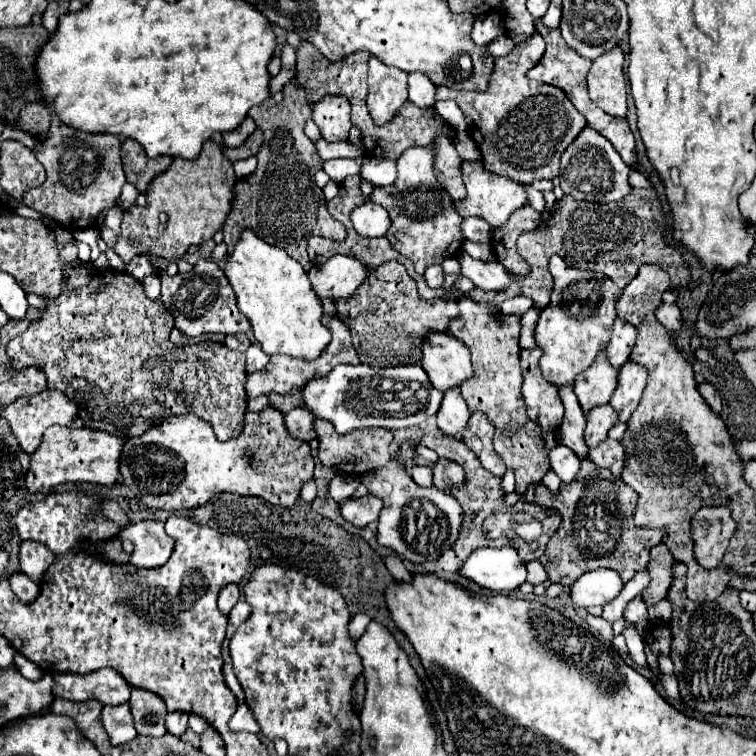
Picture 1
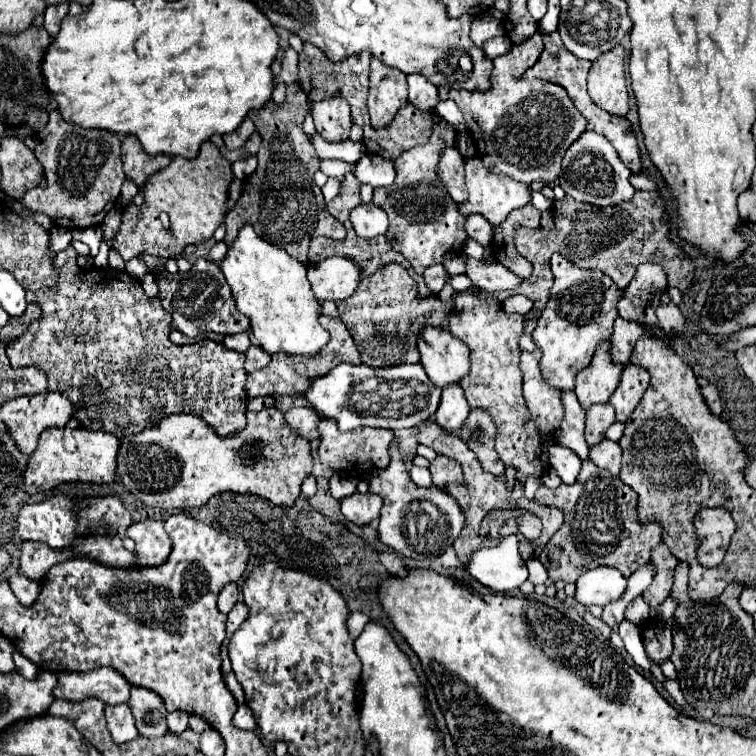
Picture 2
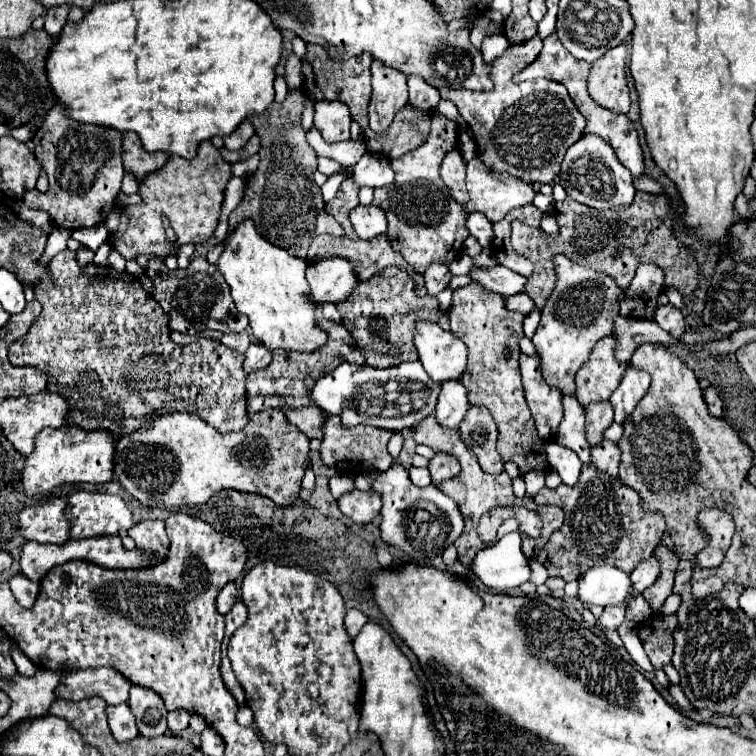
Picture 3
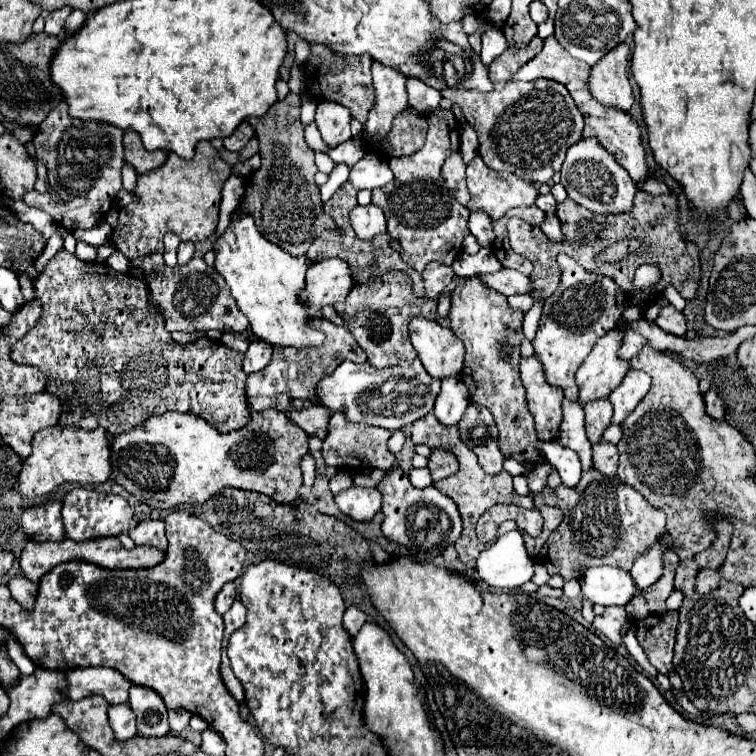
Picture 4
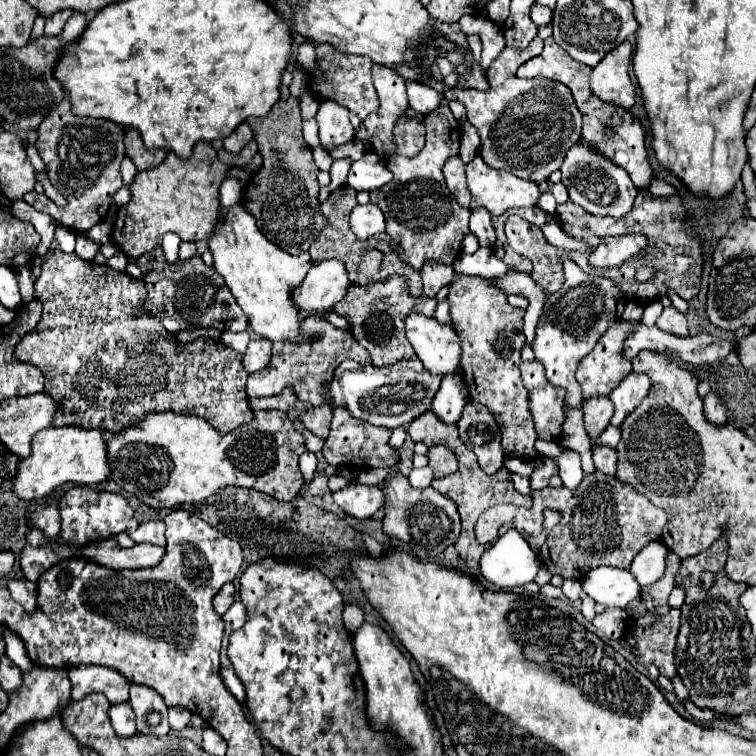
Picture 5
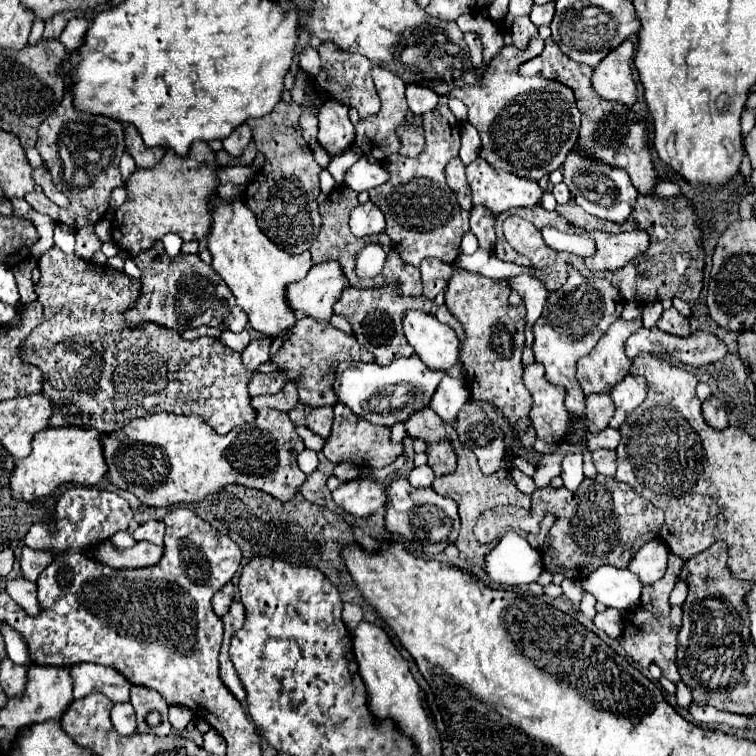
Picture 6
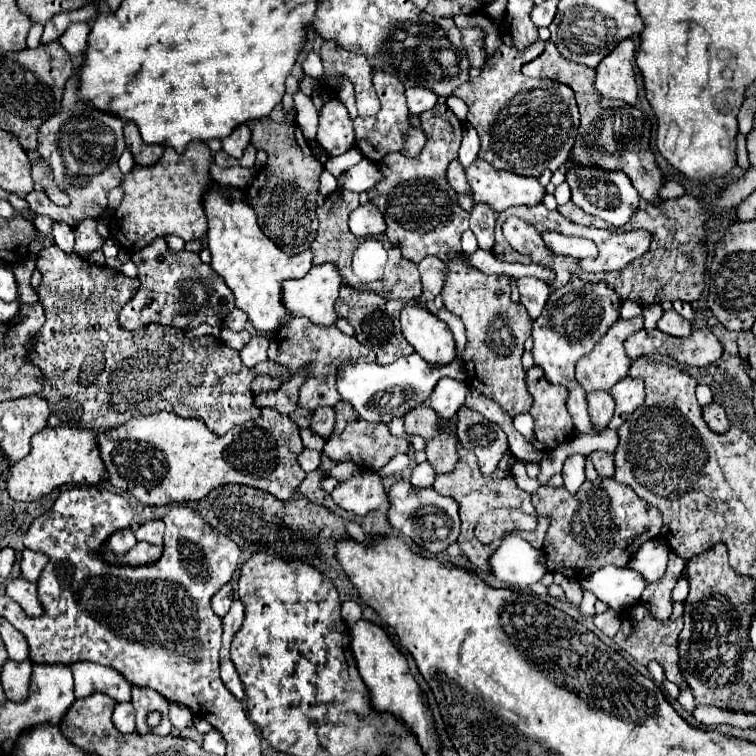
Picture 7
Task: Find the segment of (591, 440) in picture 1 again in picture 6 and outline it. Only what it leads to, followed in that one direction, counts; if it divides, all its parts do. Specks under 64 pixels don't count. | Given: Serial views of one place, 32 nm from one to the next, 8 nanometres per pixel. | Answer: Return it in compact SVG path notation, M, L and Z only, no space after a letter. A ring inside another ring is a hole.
M596 394L586 398L586 428L590 434L602 432L614 416L614 404L608 394Z

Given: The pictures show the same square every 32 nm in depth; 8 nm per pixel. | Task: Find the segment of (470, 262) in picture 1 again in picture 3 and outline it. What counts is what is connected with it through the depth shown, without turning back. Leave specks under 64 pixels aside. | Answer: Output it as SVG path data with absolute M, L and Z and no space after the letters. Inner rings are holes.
M500 264L494 266L494 268L488 268L488 270L484 270L484 268L474 268L474 270L470 272L470 278L472 278L474 282L478 282L484 290L496 292L496 294L504 294L504 296L522 292L522 288L524 288L524 284L526 284L526 278L524 278L524 276L520 276L520 274L504 268L504 266L500 266Z

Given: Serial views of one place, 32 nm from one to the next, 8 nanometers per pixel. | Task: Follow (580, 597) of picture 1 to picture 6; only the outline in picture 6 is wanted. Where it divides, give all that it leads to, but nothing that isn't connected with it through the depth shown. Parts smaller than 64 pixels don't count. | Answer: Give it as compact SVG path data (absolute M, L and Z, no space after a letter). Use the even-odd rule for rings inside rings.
M600 566L582 580L582 588L590 592L598 602L626 610L640 600L642 582L628 568Z

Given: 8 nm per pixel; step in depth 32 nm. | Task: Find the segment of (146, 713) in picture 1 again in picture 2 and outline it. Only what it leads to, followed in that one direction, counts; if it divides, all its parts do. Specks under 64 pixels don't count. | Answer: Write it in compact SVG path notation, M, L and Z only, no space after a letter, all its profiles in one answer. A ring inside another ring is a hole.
M132 686L132 696L130 696L128 704L132 708L140 736L156 738L156 736L162 736L168 732L166 706L160 700L160 696L156 696L152 690Z

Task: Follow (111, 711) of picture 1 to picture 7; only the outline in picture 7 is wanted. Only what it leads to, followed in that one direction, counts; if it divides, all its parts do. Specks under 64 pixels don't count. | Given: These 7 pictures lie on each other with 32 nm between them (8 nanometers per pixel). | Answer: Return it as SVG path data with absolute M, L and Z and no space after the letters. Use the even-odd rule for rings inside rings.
M130 702L116 704L114 712L112 712L112 722L114 722L116 730L122 732L122 734L134 732L136 724L134 724L134 708L132 708L132 704Z

